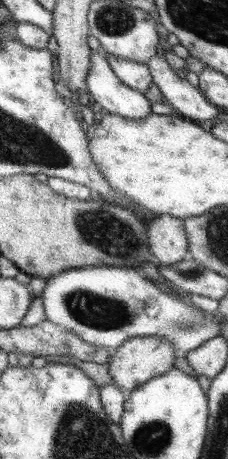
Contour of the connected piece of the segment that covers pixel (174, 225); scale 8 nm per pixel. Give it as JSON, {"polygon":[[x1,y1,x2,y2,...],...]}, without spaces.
{"polygon":[[162,215,148,223,148,239,152,239,152,255,156,255,158,266,176,265,190,256,182,219]]}

